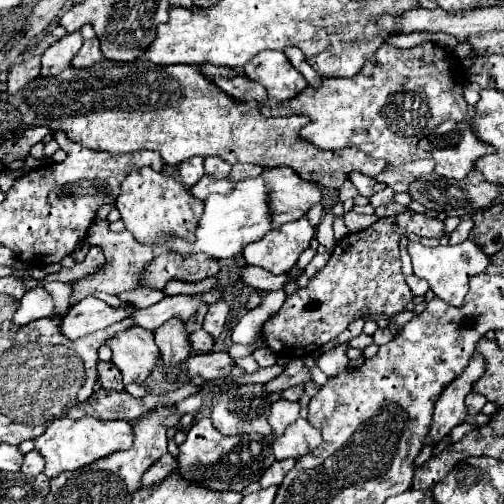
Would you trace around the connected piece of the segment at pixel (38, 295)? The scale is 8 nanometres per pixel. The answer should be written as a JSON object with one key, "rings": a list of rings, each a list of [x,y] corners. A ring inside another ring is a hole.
{"rings":[[[33,288],[19,300],[19,310],[13,316],[13,322],[25,326],[33,320],[53,314],[53,300],[45,288]]]}

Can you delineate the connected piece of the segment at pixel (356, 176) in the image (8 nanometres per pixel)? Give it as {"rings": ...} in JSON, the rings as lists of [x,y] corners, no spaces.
{"rings":[[[351,172],[349,174],[349,180],[359,190],[359,194],[363,194],[367,198],[371,198],[375,192],[379,192],[379,190],[385,188],[385,184],[379,184],[375,178],[369,178],[369,176],[361,174],[361,172]]]}

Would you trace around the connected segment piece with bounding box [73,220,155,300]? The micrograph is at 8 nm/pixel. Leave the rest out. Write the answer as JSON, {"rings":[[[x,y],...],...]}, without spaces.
{"rings":[[[95,220],[93,228],[89,228],[89,236],[87,236],[87,242],[93,244],[93,246],[101,246],[107,262],[103,266],[101,272],[95,272],[93,276],[87,276],[83,280],[77,280],[73,282],[73,298],[77,300],[83,300],[85,296],[93,294],[95,290],[101,290],[101,292],[109,292],[109,294],[115,294],[119,296],[121,292],[127,292],[127,290],[135,290],[141,286],[139,278],[141,278],[141,272],[145,272],[145,268],[151,264],[151,260],[155,258],[155,252],[151,246],[141,246],[131,232],[123,230],[123,232],[111,232],[109,230],[109,222],[107,220]]]}

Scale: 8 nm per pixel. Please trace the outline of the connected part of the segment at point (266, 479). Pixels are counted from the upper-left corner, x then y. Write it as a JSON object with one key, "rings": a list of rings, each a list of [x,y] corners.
{"rings":[[[277,460],[263,476],[261,476],[261,480],[259,480],[259,484],[261,484],[261,488],[269,488],[269,486],[273,486],[273,484],[281,484],[283,482],[283,478],[285,478],[285,474],[291,470],[295,466],[295,460]]]}

